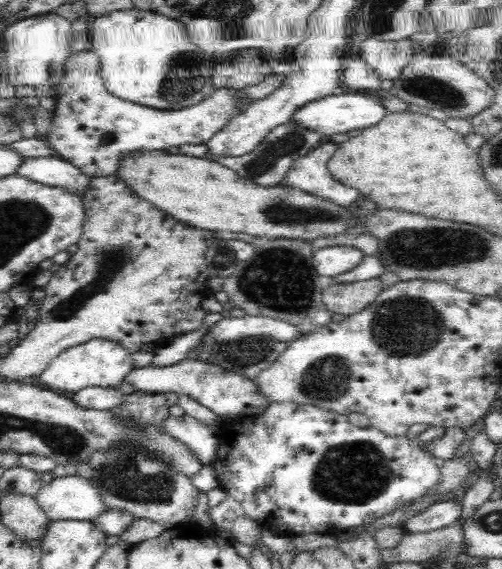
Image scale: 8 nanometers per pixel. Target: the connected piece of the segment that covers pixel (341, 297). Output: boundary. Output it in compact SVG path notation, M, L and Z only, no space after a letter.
M379 278L368 282L338 283L326 286L322 300L326 309L338 318L364 310L384 290Z

